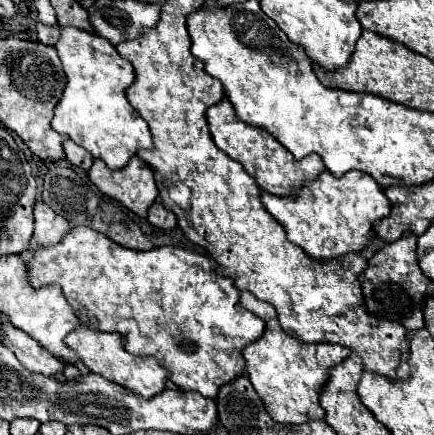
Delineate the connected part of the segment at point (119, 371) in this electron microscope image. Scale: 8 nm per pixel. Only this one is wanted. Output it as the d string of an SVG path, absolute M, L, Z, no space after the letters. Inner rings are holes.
M80 325L80 329L74 329L66 337L66 341L68 341L68 345L72 345L72 349L76 349L76 353L80 353L84 365L90 367L90 371L94 371L94 373L102 375L104 379L114 381L114 383L130 389L130 391L136 391L144 399L150 399L150 397L154 397L166 389L168 369L162 367L156 357L130 355L124 349L124 339L120 333L102 333L102 331L94 331L94 329Z

